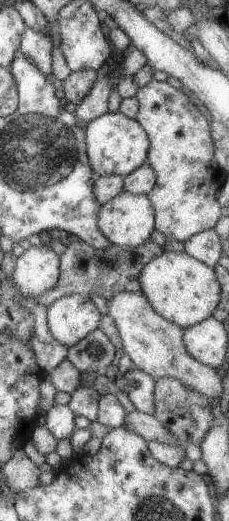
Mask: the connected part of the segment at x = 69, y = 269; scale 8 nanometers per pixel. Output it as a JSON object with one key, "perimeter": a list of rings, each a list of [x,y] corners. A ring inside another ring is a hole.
{"perimeter":[[[73,241],[59,255],[60,275],[54,288],[32,299],[35,303],[49,308],[53,301],[70,294],[98,295],[109,299],[109,297],[113,297],[113,293],[117,294],[119,291],[136,293],[141,290],[139,273],[141,273],[143,265],[149,259],[161,254],[162,251],[162,247],[155,245],[152,241],[141,243],[135,248],[121,248],[110,244],[105,249],[92,249],[87,243],[83,243],[83,241]]]}

